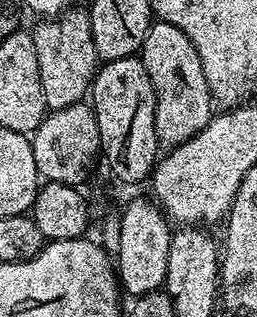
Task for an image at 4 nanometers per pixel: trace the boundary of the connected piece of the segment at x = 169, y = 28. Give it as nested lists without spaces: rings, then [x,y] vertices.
[[[156,19],[148,28],[138,56],[144,62],[146,75],[150,75],[150,83],[156,92],[154,127],[157,142],[164,147],[186,143],[198,135],[214,116],[212,92],[206,83],[206,71],[202,71],[202,59],[198,59],[194,43],[190,43],[188,36],[174,27],[174,23]]]

